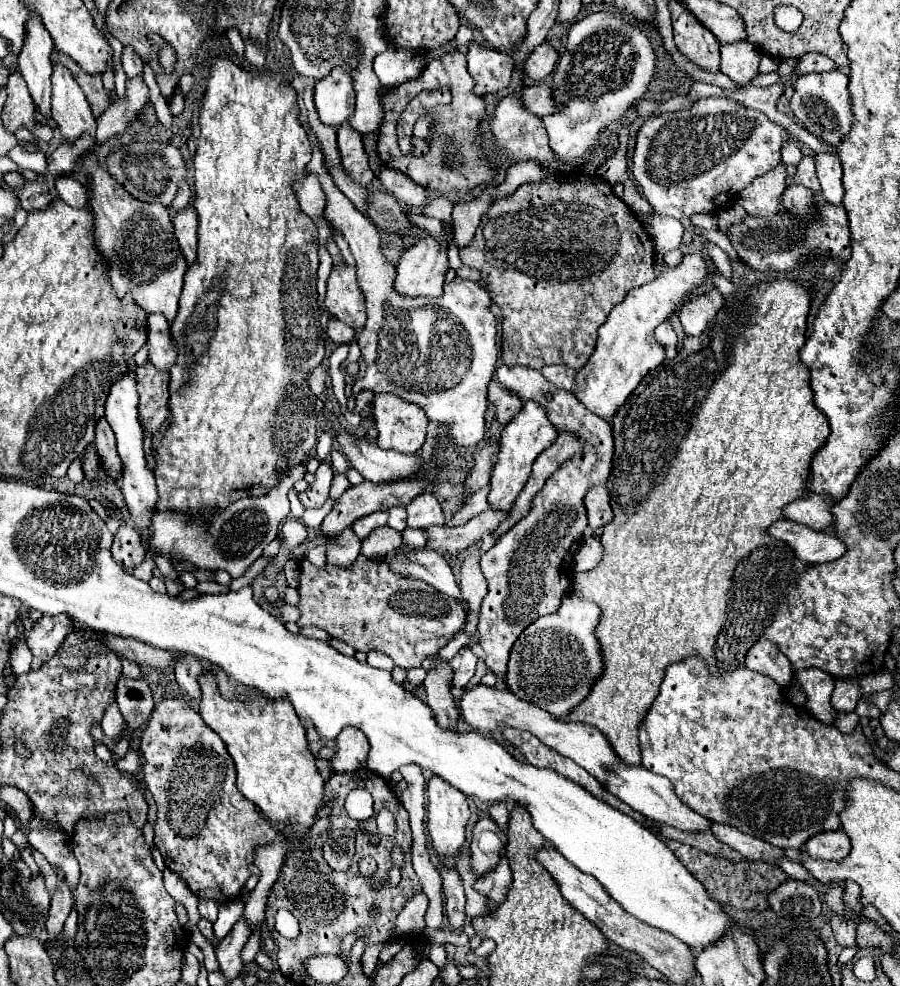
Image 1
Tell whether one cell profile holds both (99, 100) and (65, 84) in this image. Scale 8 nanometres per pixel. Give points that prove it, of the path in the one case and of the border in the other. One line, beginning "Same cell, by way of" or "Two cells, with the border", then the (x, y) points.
Two cells, with the border (53, 64), (61, 63), (61, 65), (64, 65), (71, 71), (73, 79), (85, 92), (85, 97), (96, 118)

